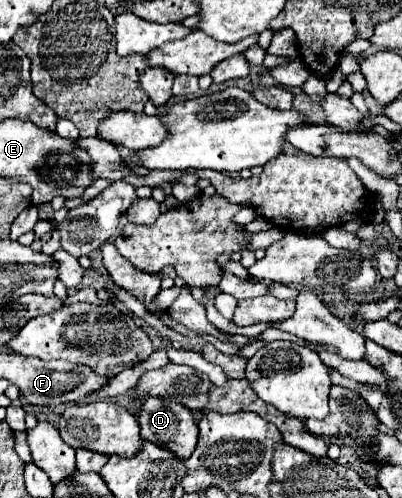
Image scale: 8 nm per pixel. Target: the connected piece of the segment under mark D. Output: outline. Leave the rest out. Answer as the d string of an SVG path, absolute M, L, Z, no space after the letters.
M148 397L144 401L144 407L140 409L138 415L138 423L140 423L140 435L146 441L152 441L156 445L162 445L166 449L170 449L172 453L176 453L176 457L188 459L196 447L196 439L198 439L198 425L194 421L194 415L188 407L180 405L178 401L172 401L168 397Z

